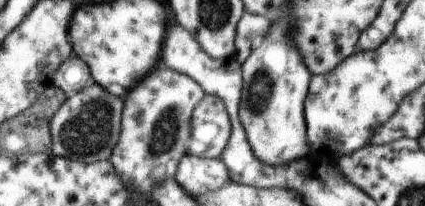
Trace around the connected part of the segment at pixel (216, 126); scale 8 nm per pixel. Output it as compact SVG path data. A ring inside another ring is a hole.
M206 94L191 115L187 154L204 159L221 158L231 132L231 120L225 104L220 97Z

